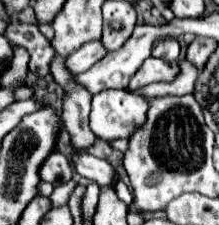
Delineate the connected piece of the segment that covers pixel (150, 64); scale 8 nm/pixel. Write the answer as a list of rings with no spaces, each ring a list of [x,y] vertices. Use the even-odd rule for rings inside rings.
[[[149,57],[149,61],[145,61],[145,65],[141,65],[141,69],[137,69],[137,73],[131,77],[129,87],[139,89],[139,87],[145,87],[155,81],[173,81],[177,71],[179,71],[177,63],[171,65],[165,59]]]

